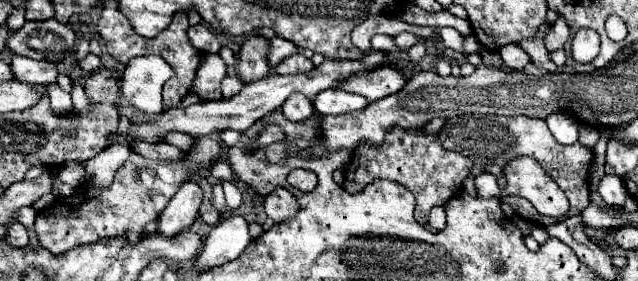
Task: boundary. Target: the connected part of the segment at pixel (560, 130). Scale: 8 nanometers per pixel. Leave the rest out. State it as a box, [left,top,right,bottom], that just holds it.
[546,112,580,145]

